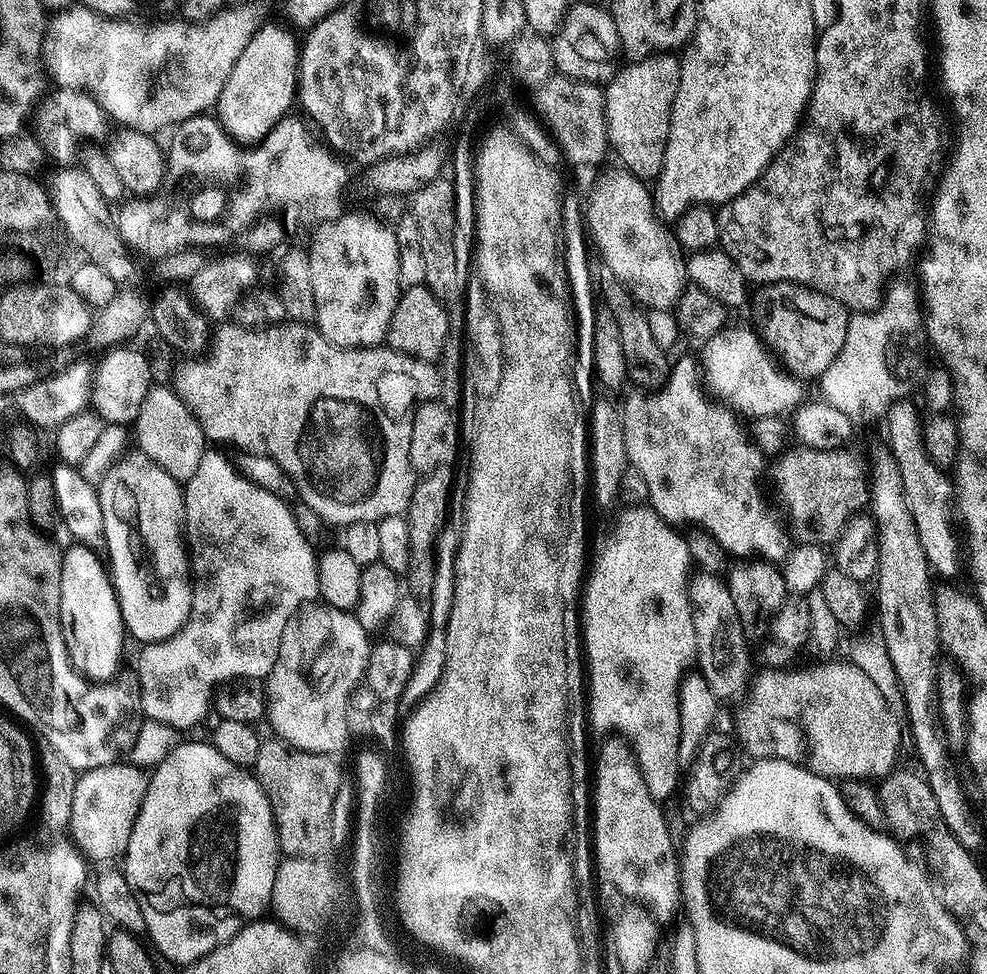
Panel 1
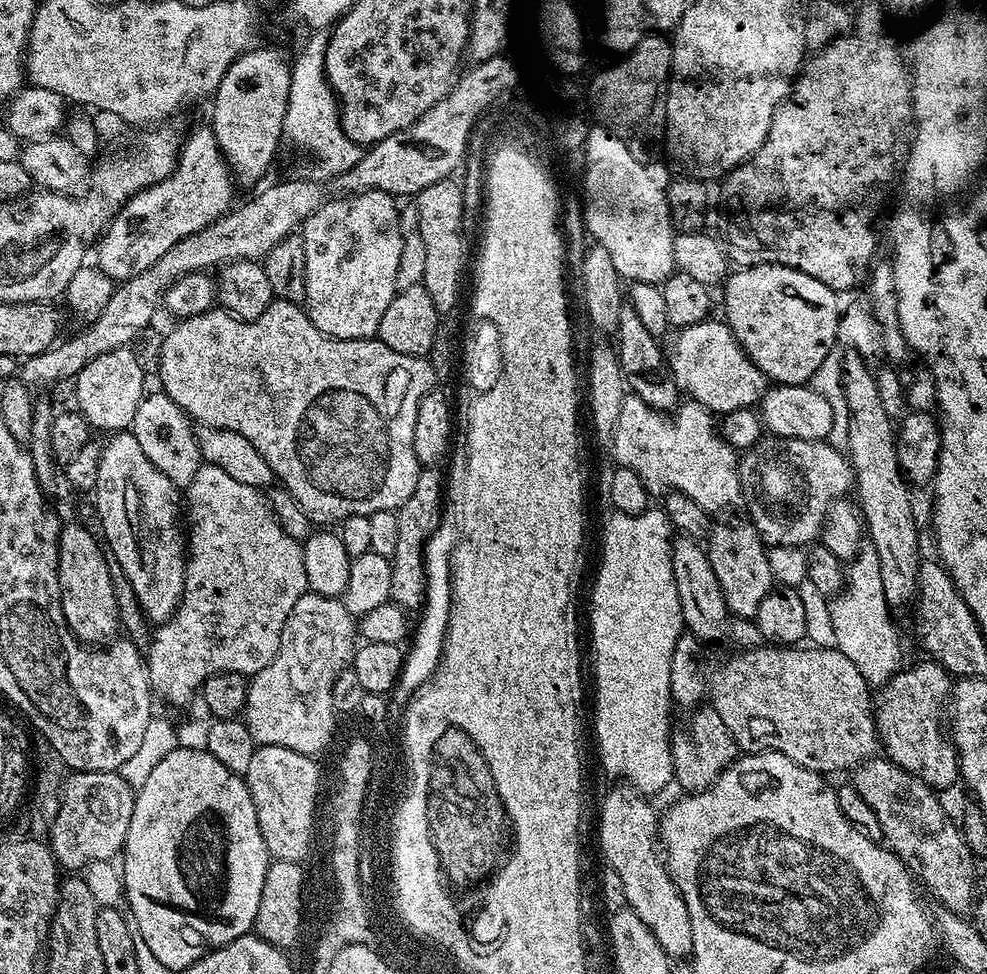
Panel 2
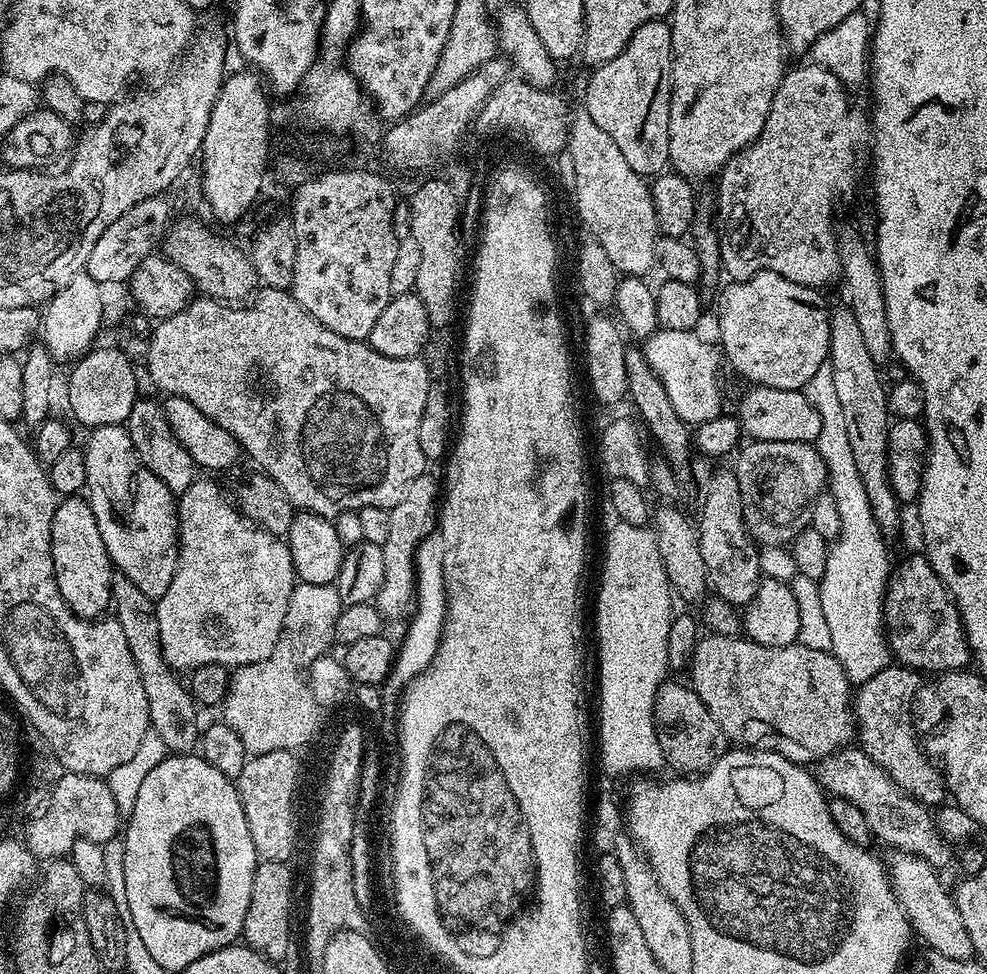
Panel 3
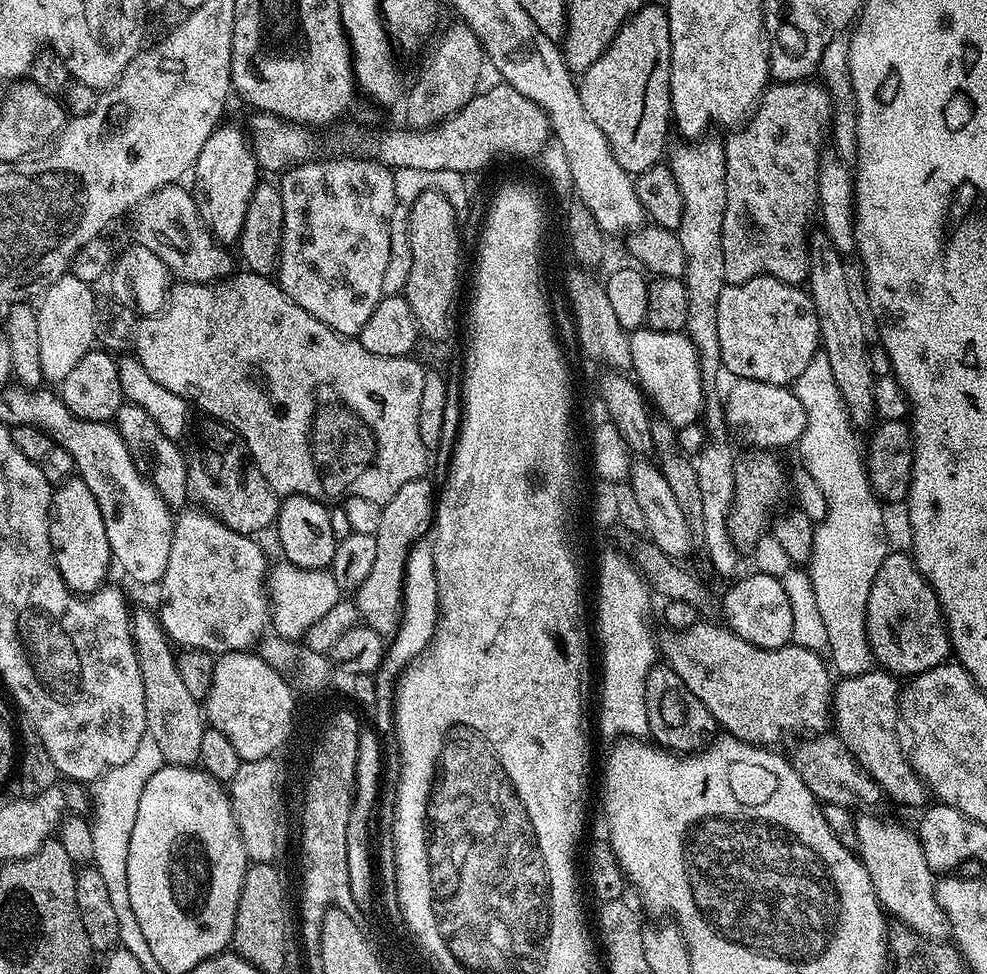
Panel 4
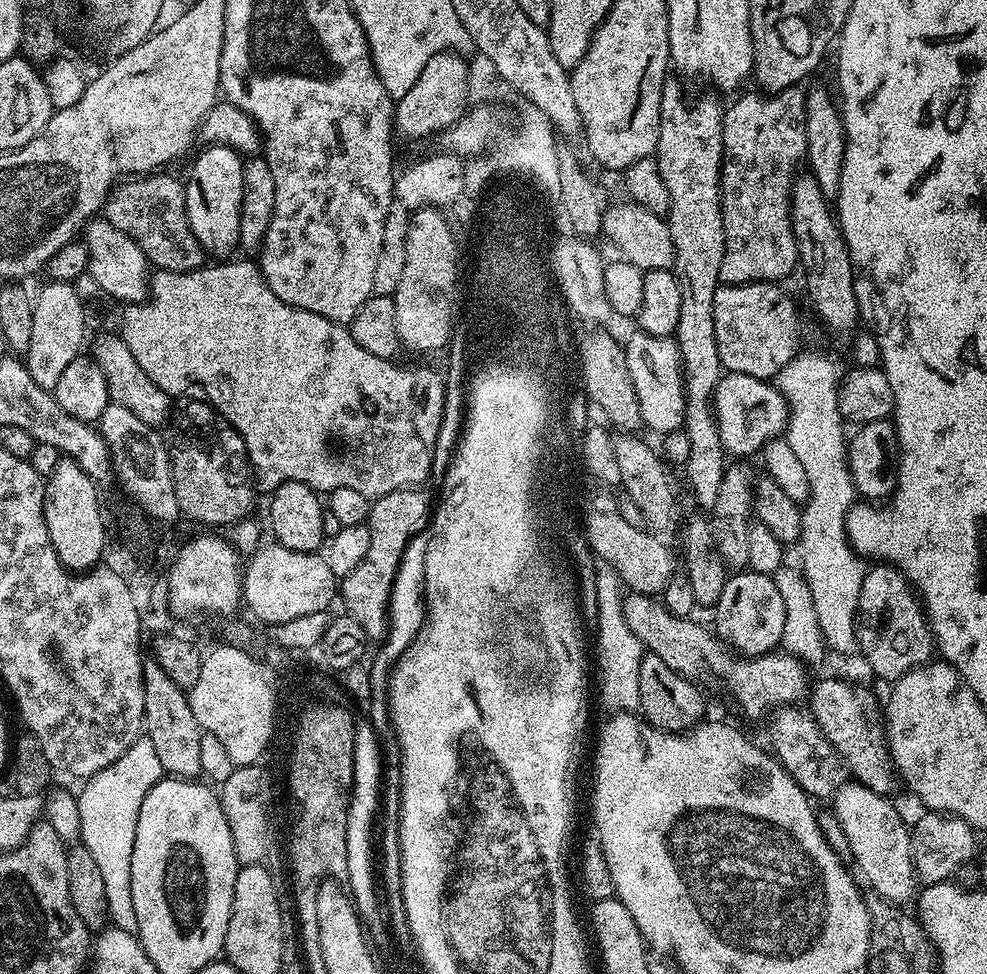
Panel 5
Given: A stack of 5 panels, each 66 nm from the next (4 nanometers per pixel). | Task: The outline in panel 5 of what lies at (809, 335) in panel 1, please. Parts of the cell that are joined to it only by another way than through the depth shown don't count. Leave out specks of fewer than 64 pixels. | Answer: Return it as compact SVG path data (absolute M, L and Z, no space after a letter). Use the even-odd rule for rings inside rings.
M761 282L758 284L725 284L716 289L714 294L714 338L718 342L718 358L721 369L738 374L750 374L750 378L771 381L782 371L785 366L795 360L800 348L800 312L796 309L796 304L783 292L781 285L776 282Z

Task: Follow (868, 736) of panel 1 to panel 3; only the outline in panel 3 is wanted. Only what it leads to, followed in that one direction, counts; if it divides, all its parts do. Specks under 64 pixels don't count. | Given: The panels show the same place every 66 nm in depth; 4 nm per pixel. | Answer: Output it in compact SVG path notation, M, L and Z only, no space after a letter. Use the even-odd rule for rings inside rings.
M704 634L696 643L691 670L692 691L702 698L706 710L714 714L714 722L718 722L733 745L758 752L777 752L790 762L812 766L839 748L849 747L856 736L856 721L852 714L854 688L846 670L830 651L811 649L799 642L790 646L762 646L743 635Z

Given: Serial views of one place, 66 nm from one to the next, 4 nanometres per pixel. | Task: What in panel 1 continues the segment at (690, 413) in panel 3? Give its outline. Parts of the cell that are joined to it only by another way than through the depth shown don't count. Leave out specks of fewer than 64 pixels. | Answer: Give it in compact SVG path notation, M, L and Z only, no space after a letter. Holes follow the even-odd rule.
M726 326L718 334L703 341L701 348L704 349L698 352L698 367L702 373L703 387L725 408L731 408L741 417L783 417L801 403L801 381L785 372L774 361L772 354L751 327L732 327Z

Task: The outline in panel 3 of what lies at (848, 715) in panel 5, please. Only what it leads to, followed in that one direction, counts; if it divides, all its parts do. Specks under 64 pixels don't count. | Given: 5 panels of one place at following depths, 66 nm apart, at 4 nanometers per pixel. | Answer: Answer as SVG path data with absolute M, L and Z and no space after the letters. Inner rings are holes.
M889 666L878 671L865 684L859 685L855 689L852 702L852 714L856 721L856 736L858 746L910 798L914 798L918 803L924 805L929 810L936 810L949 799L948 785L944 783L944 773L938 767L937 761L929 756L927 751L916 741L918 728L912 724L912 703L917 703L922 692L921 673L914 668L903 666Z

